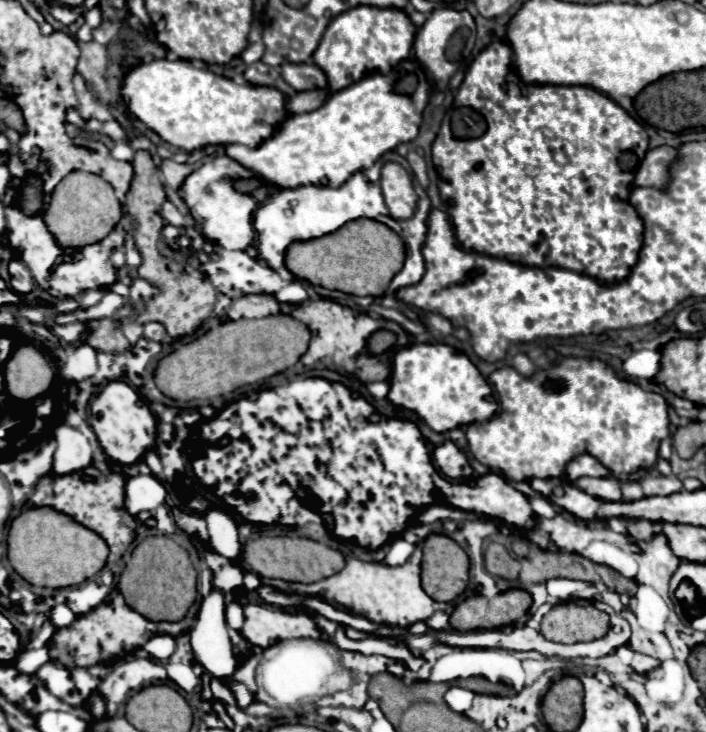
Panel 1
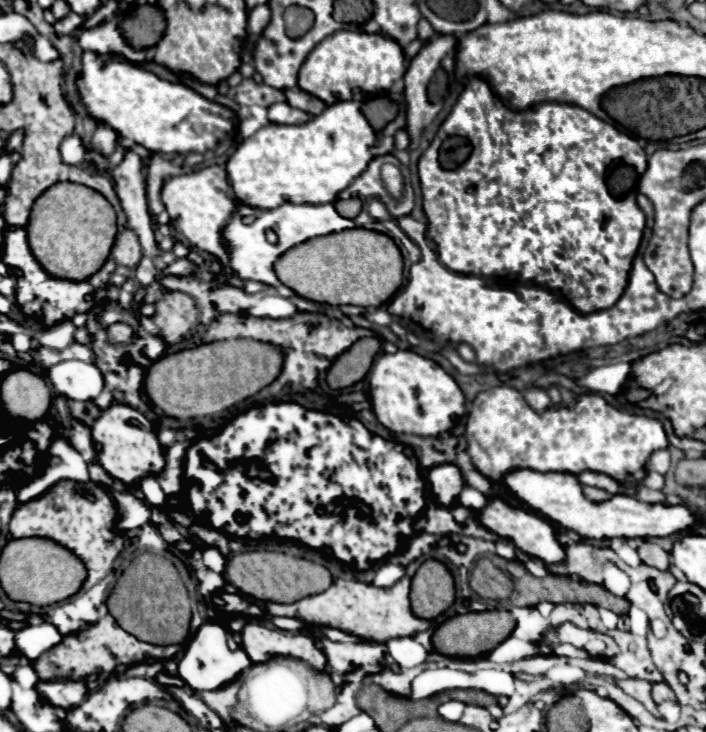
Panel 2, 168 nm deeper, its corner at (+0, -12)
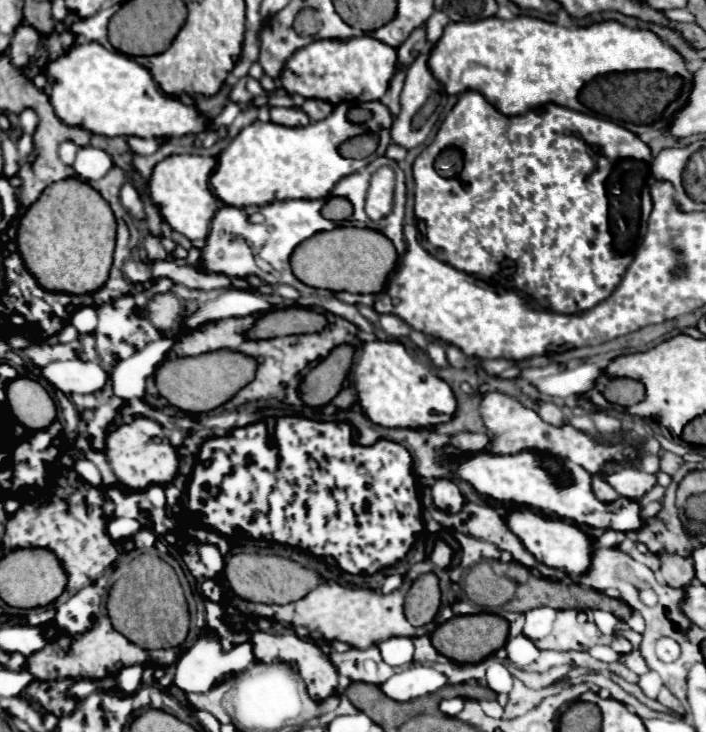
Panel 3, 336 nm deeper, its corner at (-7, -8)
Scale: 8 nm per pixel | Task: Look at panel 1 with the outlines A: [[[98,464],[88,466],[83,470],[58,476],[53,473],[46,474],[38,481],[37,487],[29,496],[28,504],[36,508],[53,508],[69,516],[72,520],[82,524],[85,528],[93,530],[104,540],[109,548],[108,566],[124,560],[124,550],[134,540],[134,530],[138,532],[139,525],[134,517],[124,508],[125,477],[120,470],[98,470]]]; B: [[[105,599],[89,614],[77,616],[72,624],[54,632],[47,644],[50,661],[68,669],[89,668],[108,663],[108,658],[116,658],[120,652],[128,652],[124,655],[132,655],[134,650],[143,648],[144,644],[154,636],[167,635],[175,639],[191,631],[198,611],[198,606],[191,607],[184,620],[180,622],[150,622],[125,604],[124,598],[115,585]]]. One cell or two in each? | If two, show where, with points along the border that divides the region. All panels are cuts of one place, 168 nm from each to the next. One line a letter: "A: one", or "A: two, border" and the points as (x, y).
A: one
B: one

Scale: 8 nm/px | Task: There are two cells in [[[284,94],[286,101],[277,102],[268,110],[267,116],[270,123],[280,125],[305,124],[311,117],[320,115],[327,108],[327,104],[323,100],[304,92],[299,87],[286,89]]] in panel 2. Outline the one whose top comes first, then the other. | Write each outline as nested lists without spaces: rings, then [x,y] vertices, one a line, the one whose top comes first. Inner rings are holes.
[[[299,87],[286,89],[284,94],[288,104],[293,106],[293,108],[299,108],[299,110],[308,113],[311,117],[320,115],[327,108],[327,104],[323,100],[308,94],[308,92],[304,92]]]
[[[288,101],[277,102],[270,106],[267,114],[270,123],[280,125],[299,125],[305,124],[310,120],[311,116],[299,110],[299,108],[293,108]]]

